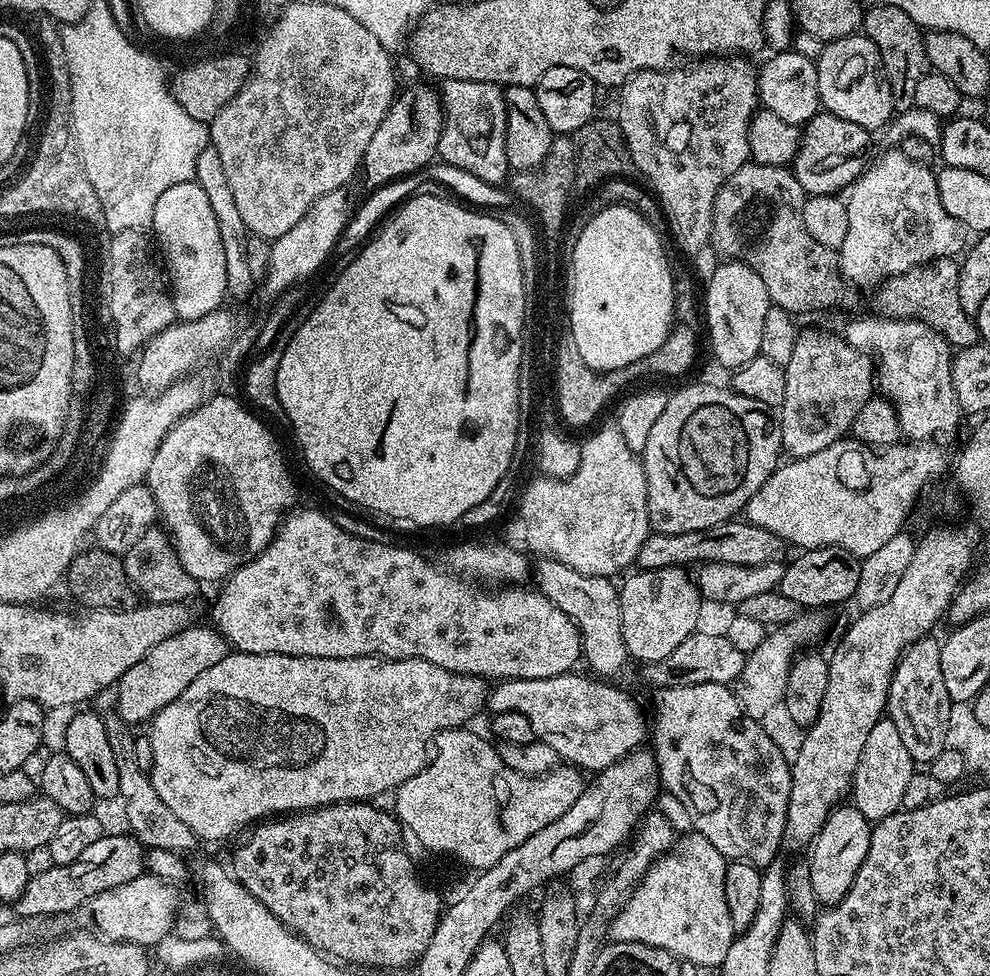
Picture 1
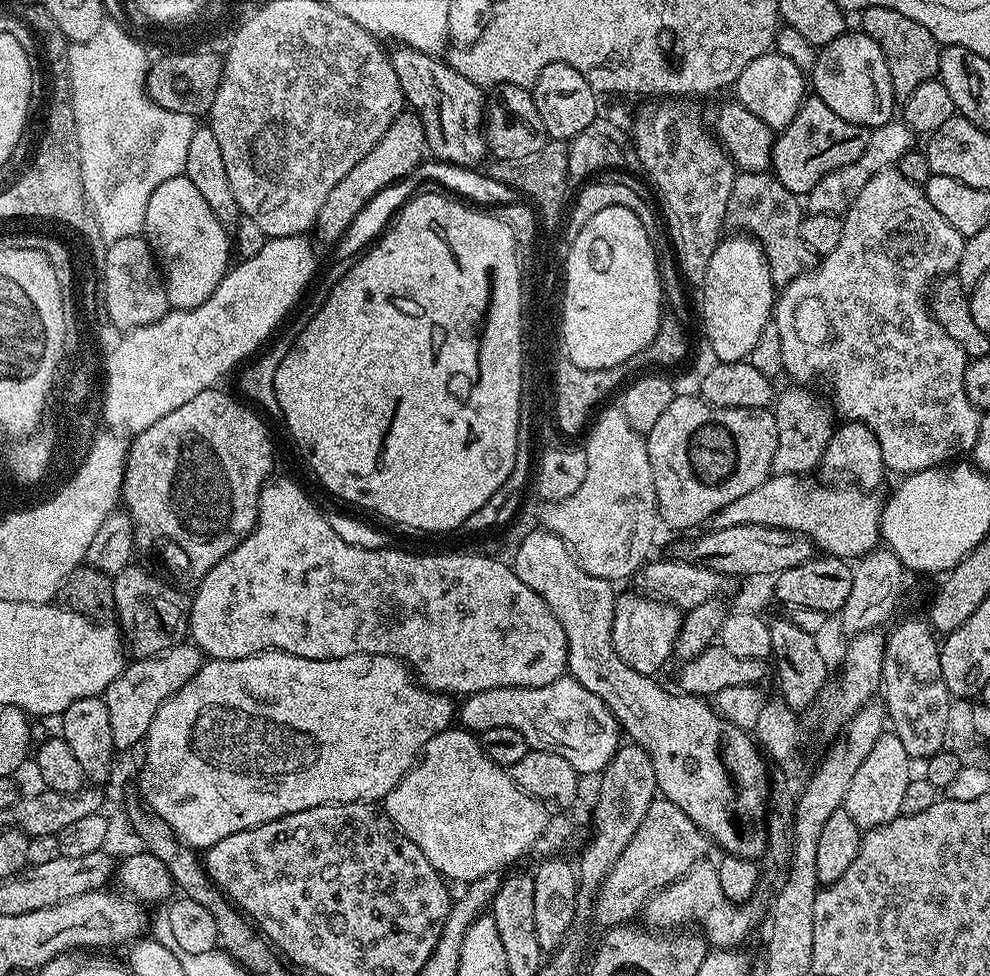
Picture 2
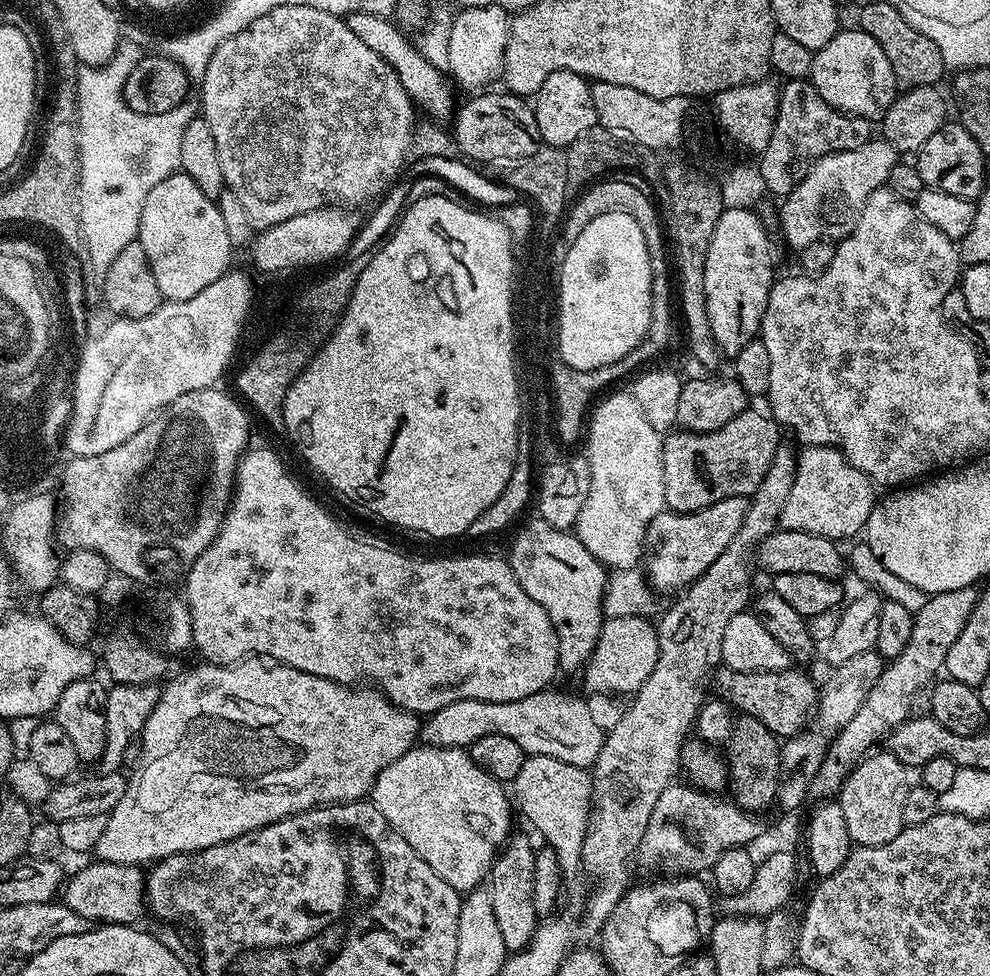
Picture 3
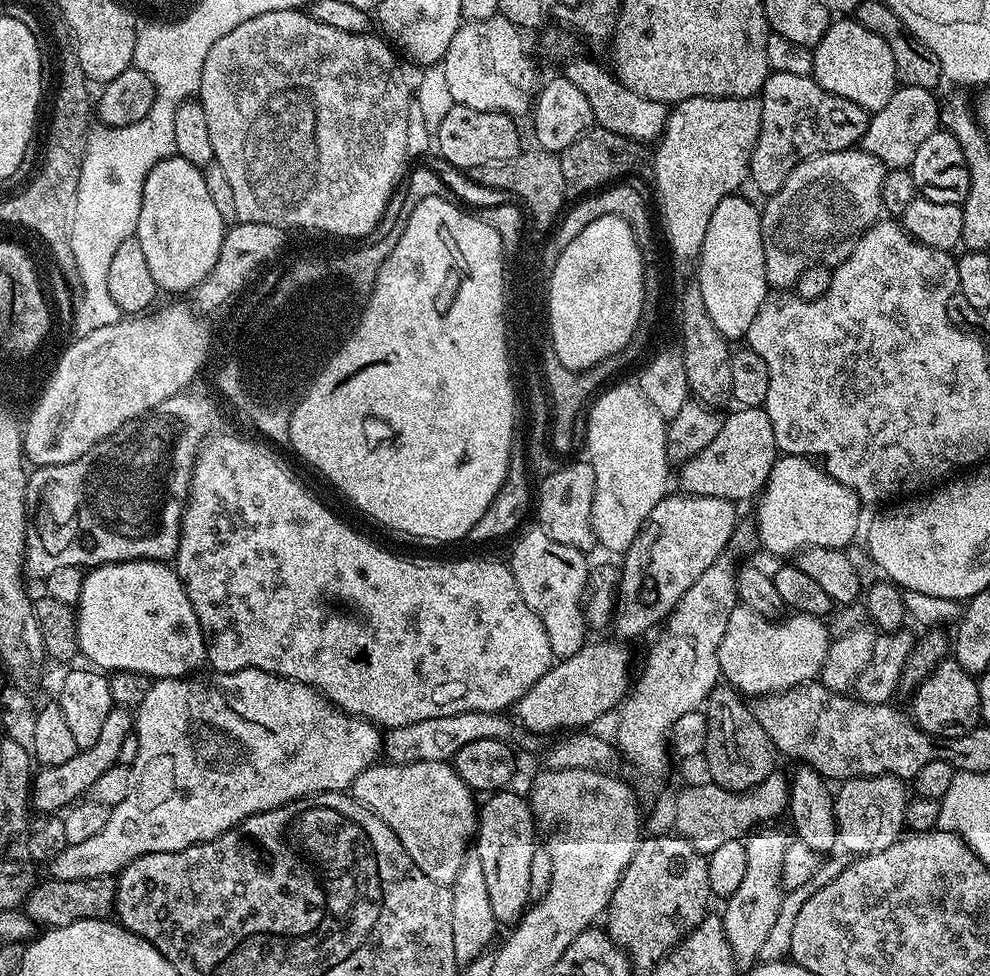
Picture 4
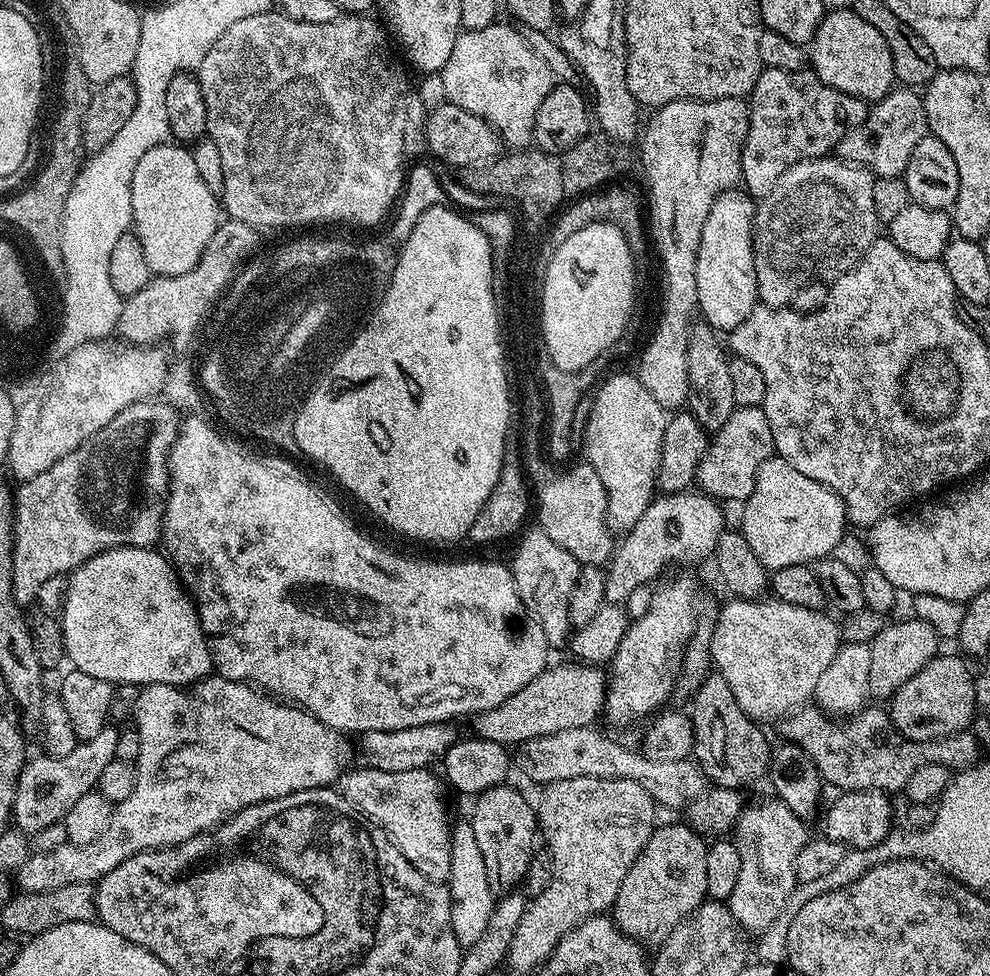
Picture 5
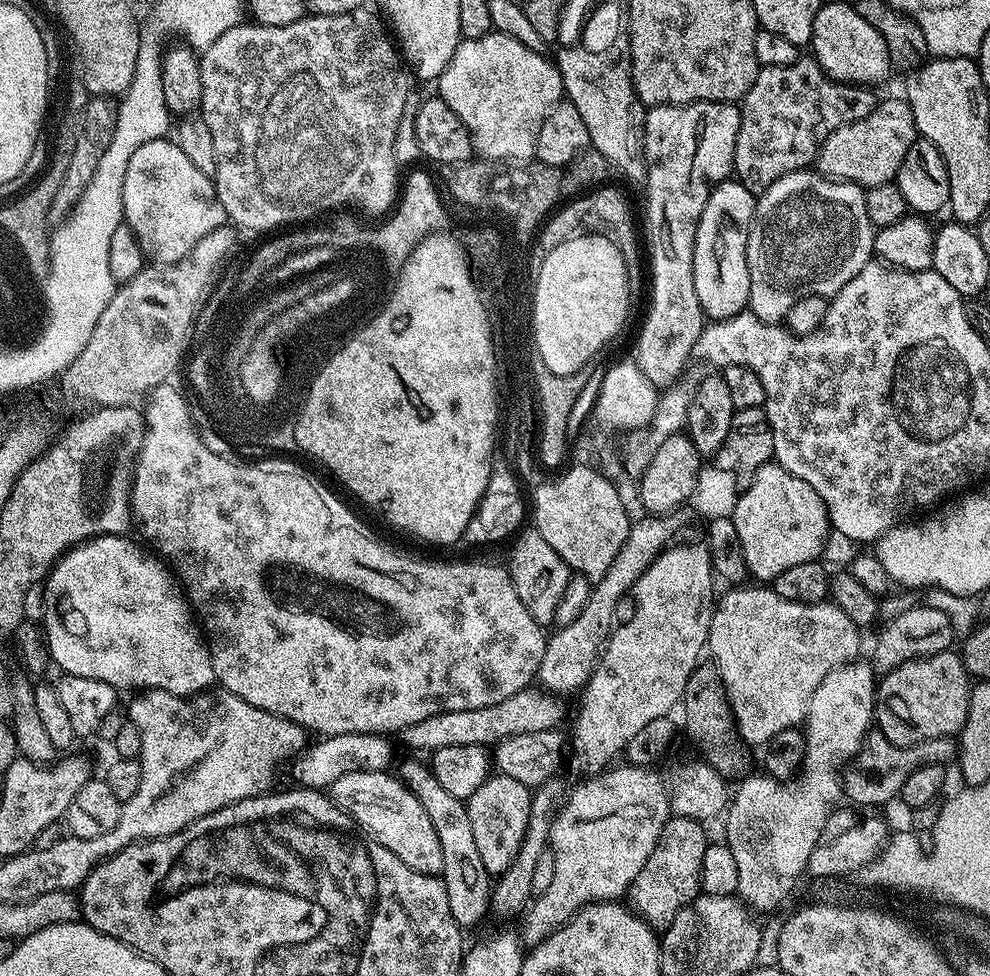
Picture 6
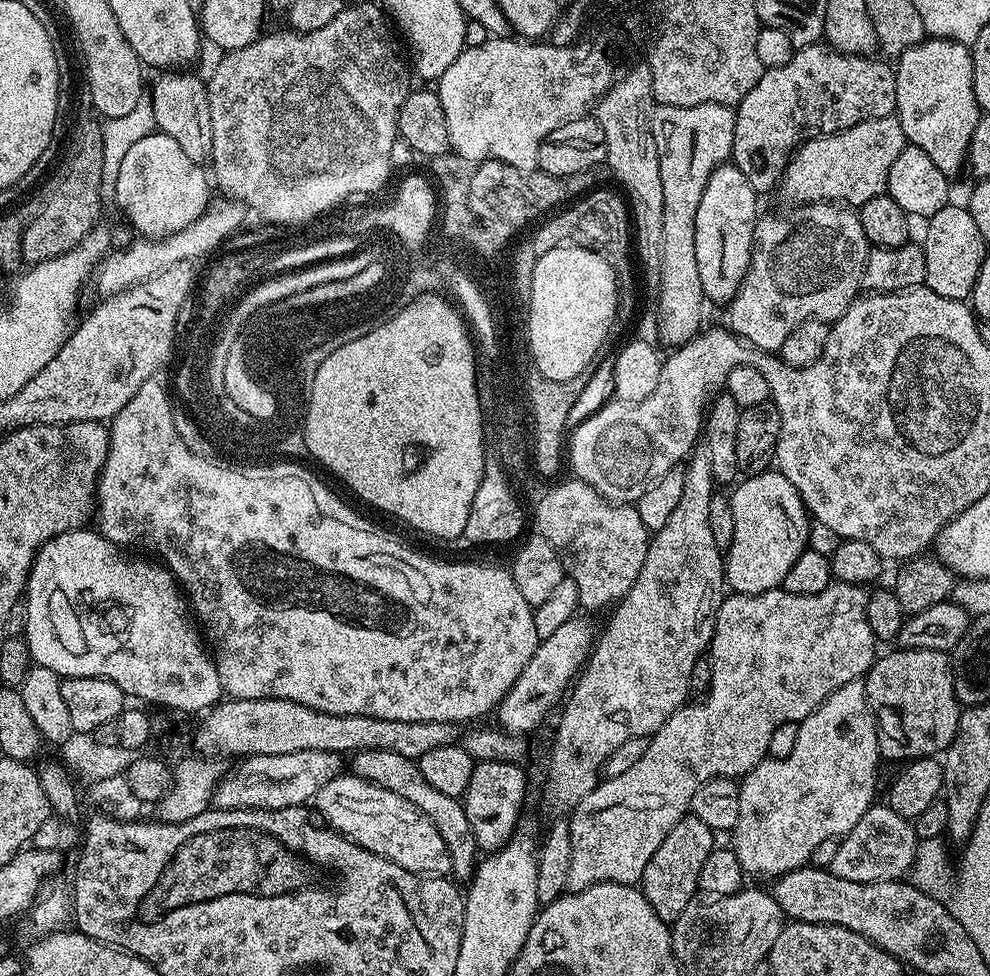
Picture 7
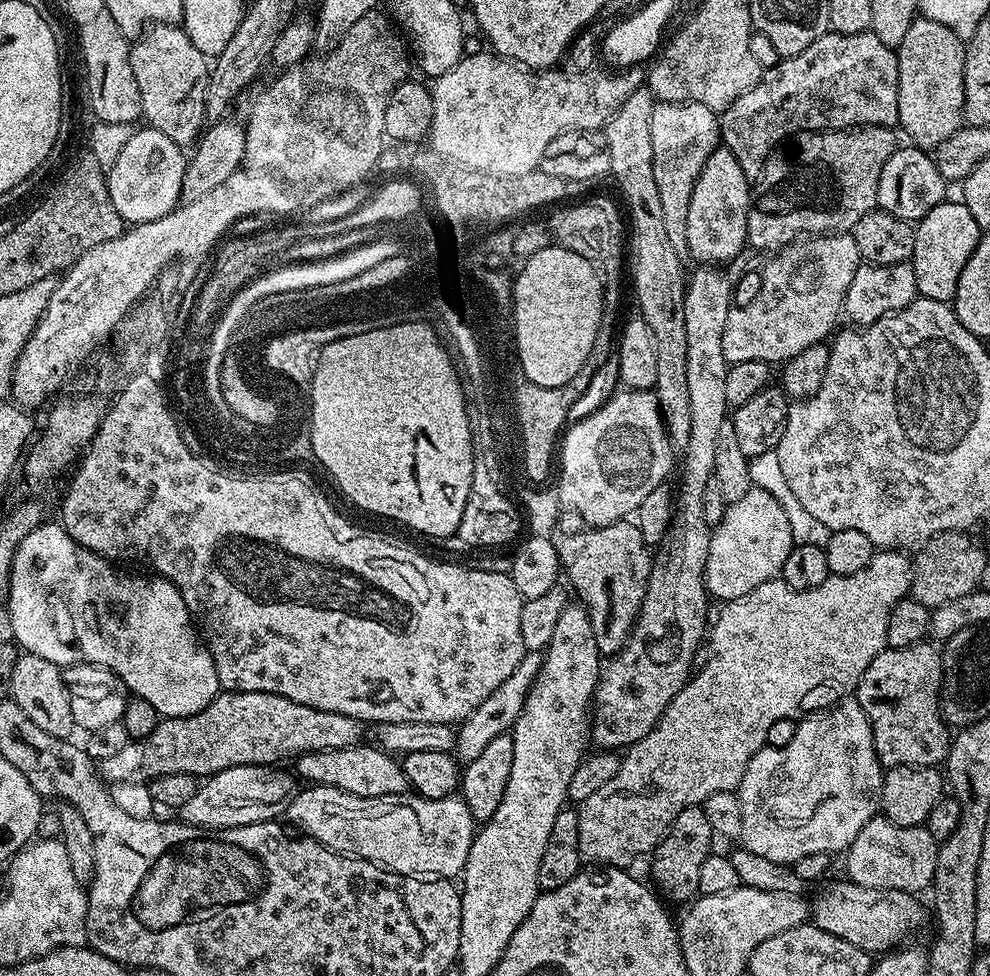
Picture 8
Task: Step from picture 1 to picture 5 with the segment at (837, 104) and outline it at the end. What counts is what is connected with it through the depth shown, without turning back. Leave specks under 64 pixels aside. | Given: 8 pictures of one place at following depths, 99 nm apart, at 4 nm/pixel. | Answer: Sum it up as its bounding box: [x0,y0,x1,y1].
[810,8,897,102]

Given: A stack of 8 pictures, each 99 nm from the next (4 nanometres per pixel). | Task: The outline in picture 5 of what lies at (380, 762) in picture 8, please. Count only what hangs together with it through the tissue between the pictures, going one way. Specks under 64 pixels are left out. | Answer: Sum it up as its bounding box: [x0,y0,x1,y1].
[446,818,494,950]

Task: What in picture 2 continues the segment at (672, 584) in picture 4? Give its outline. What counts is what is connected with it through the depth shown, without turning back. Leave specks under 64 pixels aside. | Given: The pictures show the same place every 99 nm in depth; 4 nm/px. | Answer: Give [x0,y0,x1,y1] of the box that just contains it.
[712,475,881,562]

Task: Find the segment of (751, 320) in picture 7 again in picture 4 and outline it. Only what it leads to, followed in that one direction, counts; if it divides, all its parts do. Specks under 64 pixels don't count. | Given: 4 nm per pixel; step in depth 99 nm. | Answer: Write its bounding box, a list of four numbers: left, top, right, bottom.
[760,147,885,289]

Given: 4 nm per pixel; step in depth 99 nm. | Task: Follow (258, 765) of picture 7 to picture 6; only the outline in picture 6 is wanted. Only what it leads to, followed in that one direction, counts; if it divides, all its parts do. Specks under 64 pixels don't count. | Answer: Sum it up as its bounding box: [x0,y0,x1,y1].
[291,732,393,790]

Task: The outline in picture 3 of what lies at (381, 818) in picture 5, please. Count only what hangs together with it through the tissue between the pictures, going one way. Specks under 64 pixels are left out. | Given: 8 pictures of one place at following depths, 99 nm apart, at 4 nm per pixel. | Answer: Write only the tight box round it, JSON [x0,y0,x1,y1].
[370,746,514,894]

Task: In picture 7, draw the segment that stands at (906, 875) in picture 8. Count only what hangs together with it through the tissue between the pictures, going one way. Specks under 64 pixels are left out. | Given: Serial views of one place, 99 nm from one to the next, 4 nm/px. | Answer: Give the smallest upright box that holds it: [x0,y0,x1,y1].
[830,806,917,882]

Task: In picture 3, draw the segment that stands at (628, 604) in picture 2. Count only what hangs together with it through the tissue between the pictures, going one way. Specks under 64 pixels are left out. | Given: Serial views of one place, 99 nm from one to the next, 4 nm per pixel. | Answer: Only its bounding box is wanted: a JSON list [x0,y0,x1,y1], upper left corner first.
[582,616,658,694]

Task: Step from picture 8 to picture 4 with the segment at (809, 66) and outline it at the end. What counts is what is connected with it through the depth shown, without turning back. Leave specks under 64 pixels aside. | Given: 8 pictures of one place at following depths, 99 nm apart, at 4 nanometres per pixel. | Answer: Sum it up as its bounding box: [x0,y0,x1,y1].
[748,72,870,197]

